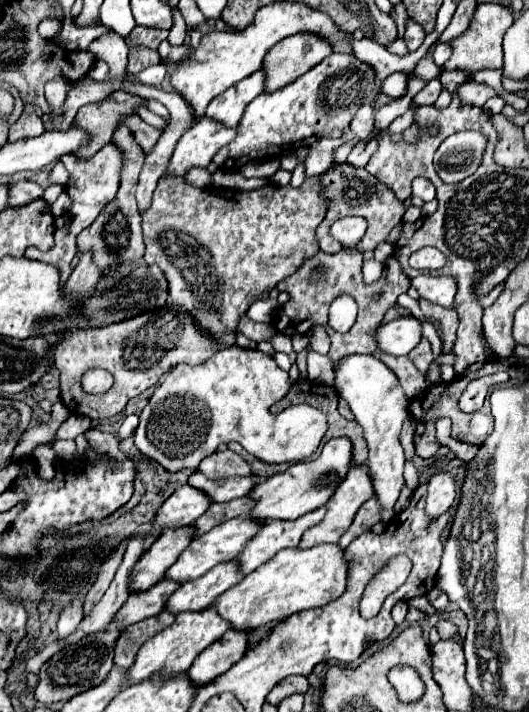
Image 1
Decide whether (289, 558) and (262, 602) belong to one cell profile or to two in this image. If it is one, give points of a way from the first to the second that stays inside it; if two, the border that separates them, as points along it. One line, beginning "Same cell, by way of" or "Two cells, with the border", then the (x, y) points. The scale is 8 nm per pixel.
Same cell, by way of (289, 567), (260, 594)

